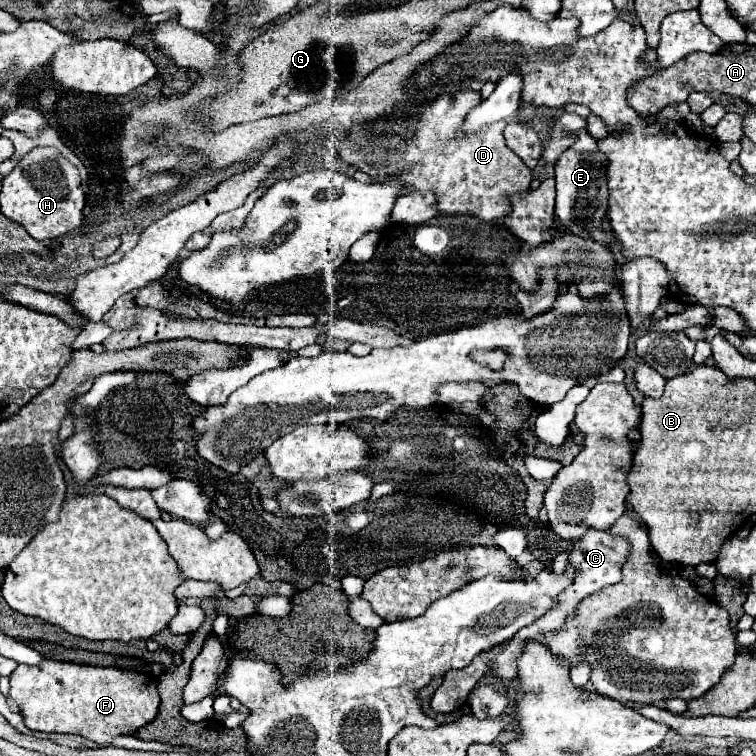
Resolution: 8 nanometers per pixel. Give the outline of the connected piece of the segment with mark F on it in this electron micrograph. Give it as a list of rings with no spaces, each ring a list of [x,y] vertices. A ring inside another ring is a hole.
[[[42,660],[38,666],[20,664],[10,674],[10,686],[10,698],[18,702],[30,730],[78,734],[100,746],[108,746],[116,736],[136,734],[156,718],[160,704],[152,674],[58,660]]]

